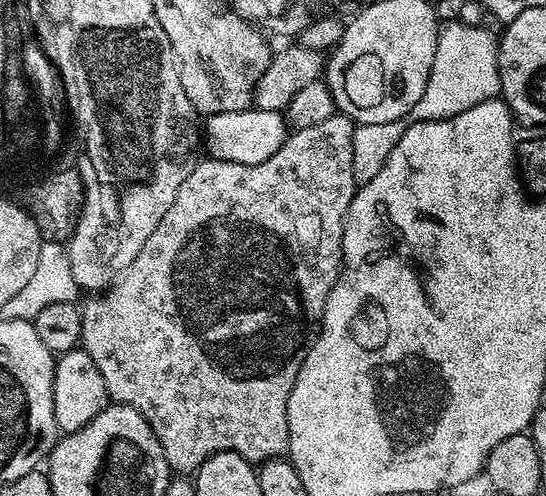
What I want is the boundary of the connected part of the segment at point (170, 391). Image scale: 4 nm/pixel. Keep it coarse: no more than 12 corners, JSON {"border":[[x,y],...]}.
{"border":[[355,129],[201,159],[80,344],[173,473],[287,453]]}

